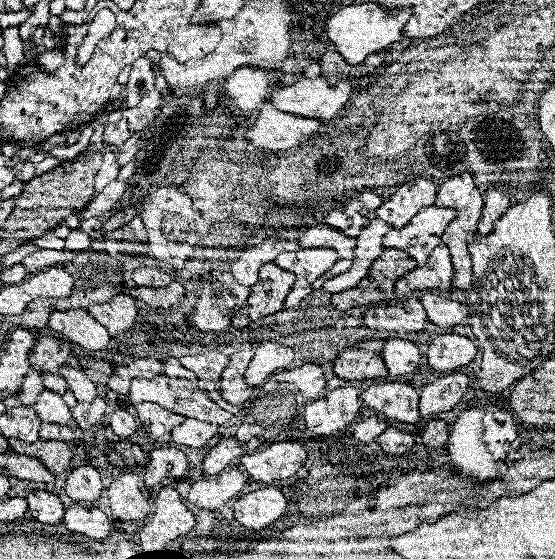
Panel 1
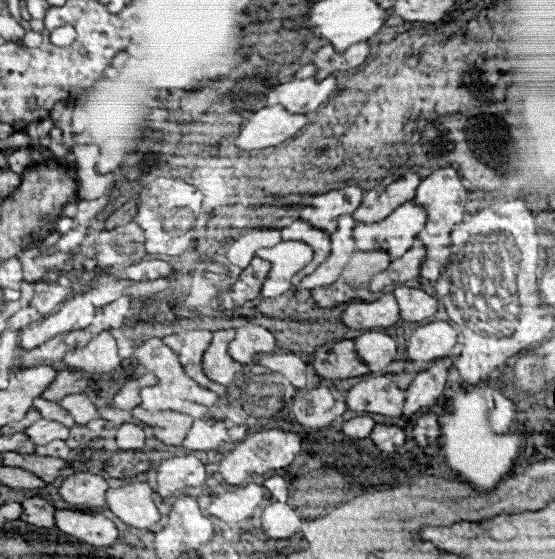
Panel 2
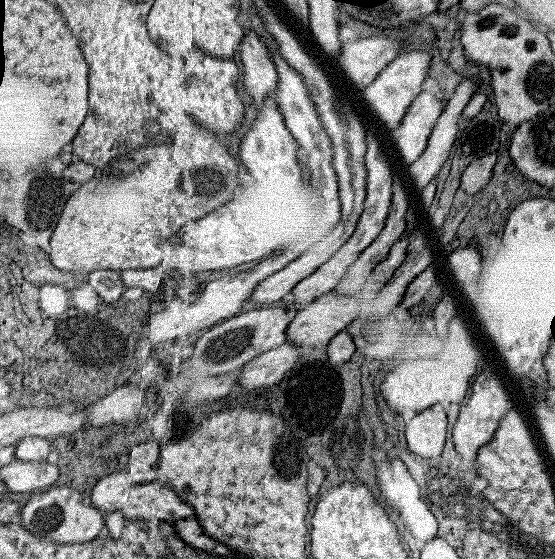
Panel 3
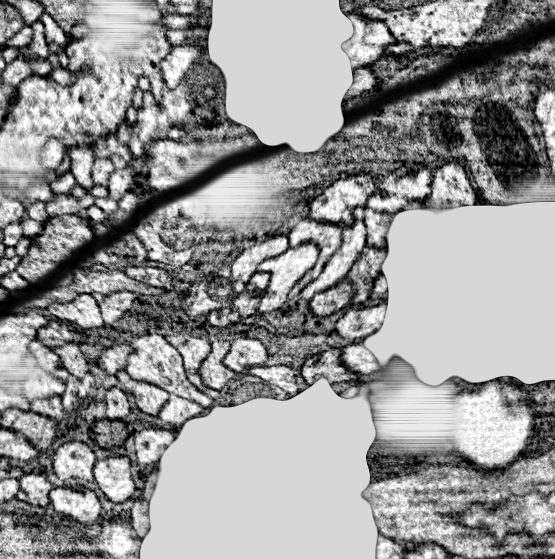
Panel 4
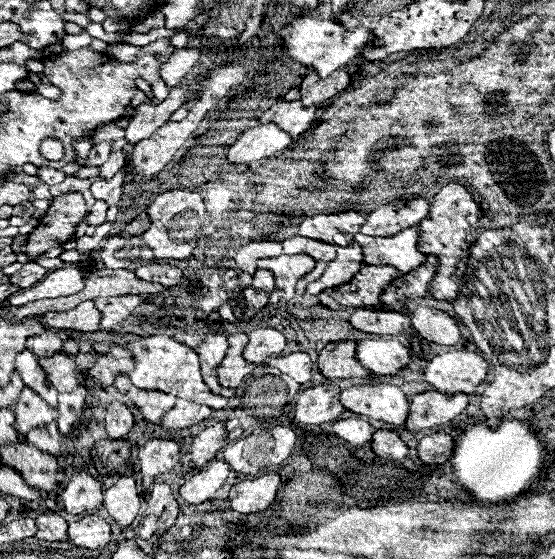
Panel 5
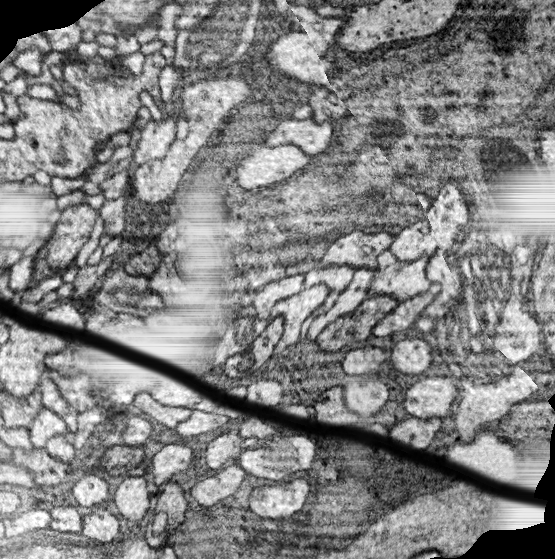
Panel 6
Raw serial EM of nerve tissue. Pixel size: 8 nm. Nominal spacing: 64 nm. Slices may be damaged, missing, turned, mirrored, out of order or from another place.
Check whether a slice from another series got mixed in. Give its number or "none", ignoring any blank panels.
3

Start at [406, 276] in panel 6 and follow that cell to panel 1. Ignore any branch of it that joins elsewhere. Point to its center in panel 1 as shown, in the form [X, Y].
[425, 233]

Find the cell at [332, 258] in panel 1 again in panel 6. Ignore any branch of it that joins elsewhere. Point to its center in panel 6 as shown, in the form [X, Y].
[295, 312]

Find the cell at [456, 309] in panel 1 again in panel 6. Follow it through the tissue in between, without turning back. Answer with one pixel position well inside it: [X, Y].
[412, 356]

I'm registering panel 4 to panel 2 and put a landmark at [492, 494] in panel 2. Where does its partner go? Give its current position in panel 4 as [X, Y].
[505, 474]

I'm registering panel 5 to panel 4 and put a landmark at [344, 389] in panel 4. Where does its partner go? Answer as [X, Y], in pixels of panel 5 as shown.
[360, 385]

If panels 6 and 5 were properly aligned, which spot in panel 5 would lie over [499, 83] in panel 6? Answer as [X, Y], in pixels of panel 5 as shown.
[515, 91]

